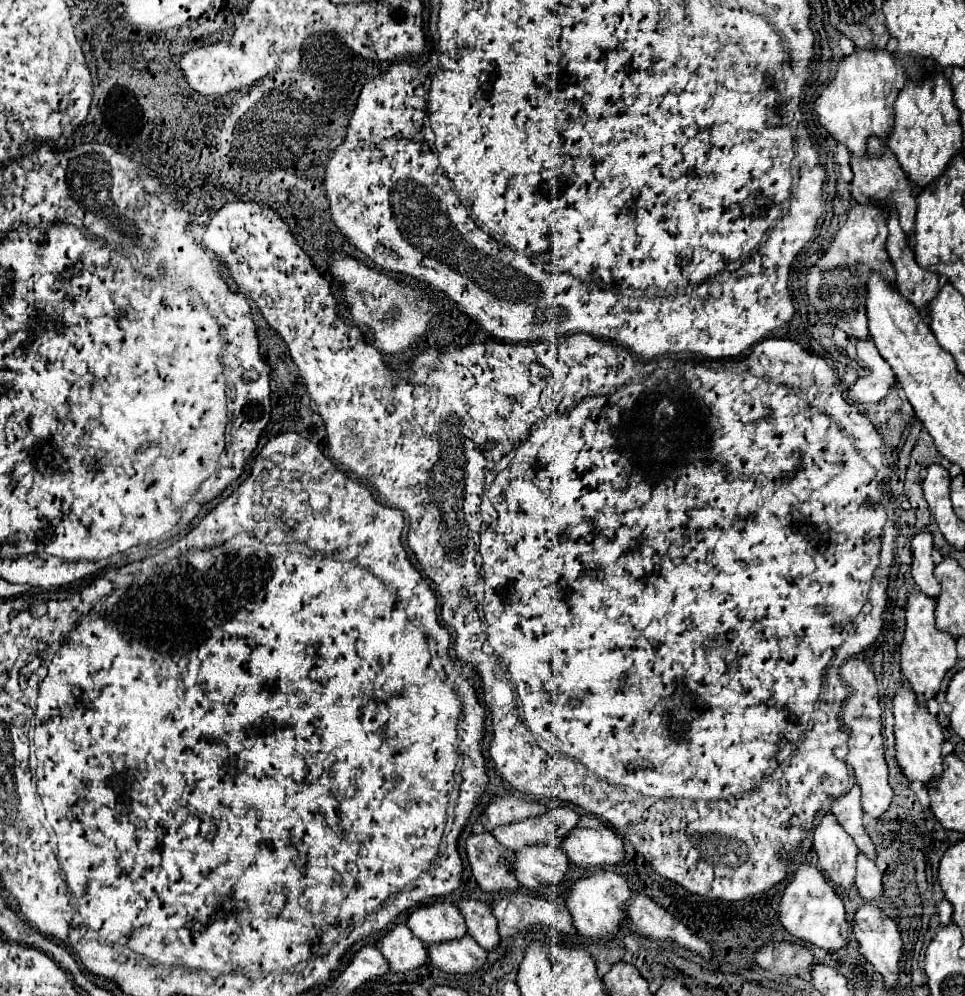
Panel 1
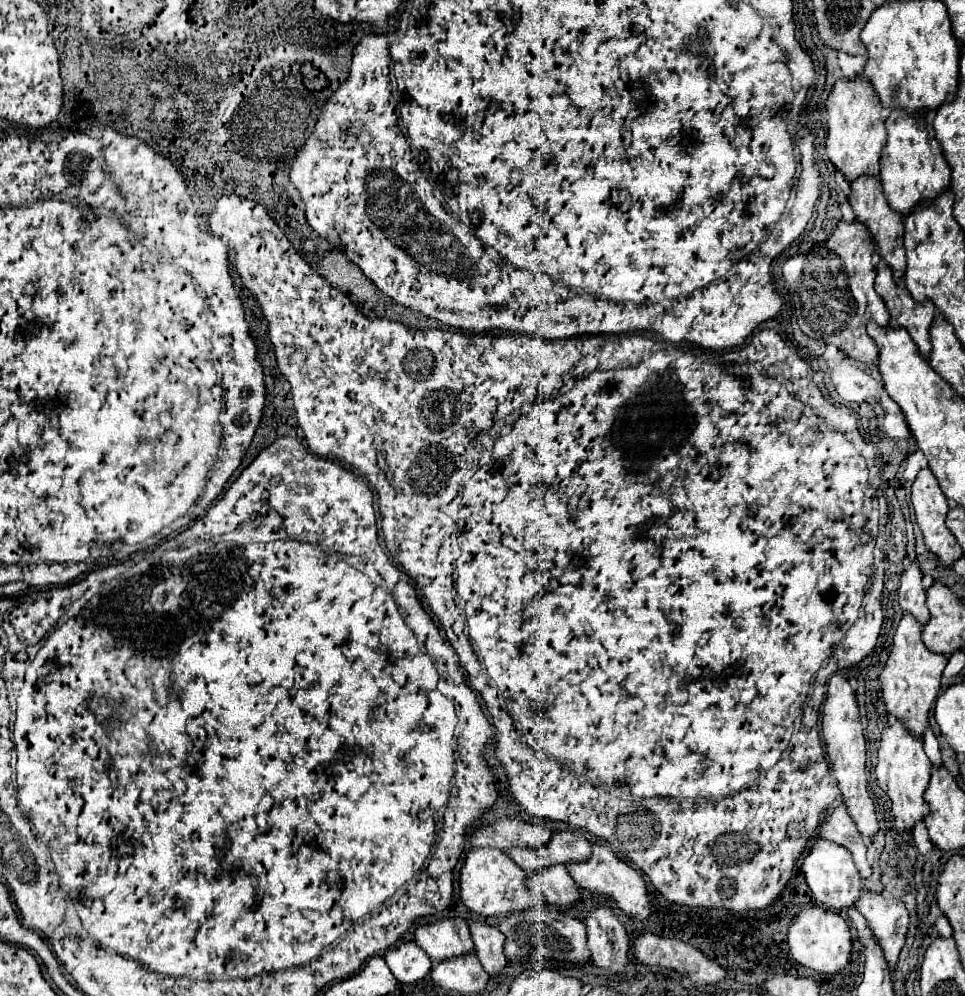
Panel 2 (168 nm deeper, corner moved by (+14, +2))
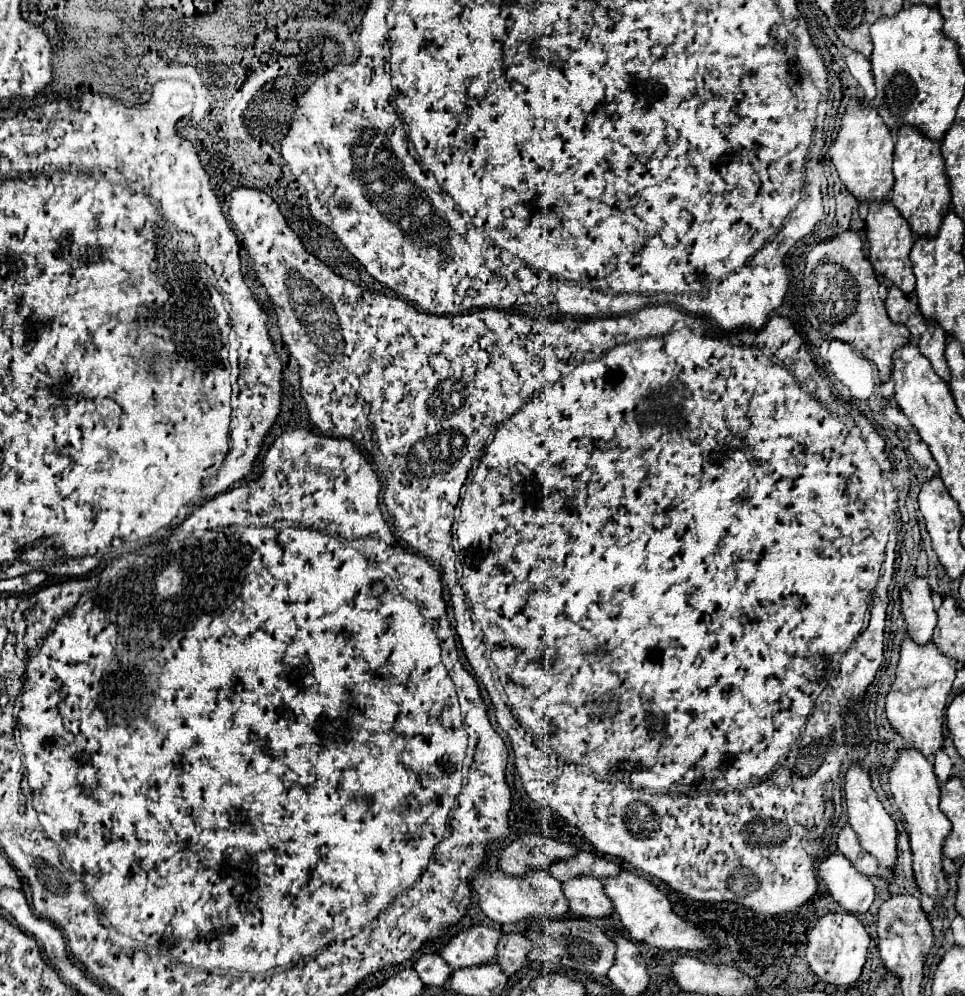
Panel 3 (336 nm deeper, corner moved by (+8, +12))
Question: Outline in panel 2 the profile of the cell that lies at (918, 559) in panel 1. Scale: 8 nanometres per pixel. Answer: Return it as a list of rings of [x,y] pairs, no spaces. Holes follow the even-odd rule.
[[[912,562],[902,574],[898,604],[906,614],[914,616],[922,626],[928,624],[930,614],[926,610],[926,592],[922,588],[922,572],[918,568],[918,562]]]

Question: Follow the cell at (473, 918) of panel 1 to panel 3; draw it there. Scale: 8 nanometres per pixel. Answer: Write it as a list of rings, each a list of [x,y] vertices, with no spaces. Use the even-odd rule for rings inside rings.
[[[502,934],[500,944],[496,946],[496,962],[502,968],[502,972],[506,976],[518,972],[524,962],[526,962],[526,954],[532,950],[532,942],[528,938],[524,938],[522,934]]]

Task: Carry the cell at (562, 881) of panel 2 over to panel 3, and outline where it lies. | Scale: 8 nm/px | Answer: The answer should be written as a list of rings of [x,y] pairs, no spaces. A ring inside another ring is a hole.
[[[574,876],[572,880],[562,882],[562,888],[572,914],[586,918],[604,918],[612,910],[610,898],[604,894],[600,880],[594,876]]]

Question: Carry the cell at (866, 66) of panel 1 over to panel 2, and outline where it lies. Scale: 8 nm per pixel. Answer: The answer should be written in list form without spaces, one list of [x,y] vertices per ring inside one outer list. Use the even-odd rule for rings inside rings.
[[[838,80],[826,100],[828,138],[826,156],[844,174],[848,182],[860,176],[878,176],[882,148],[886,144],[886,128],[882,120],[882,104],[868,80]]]

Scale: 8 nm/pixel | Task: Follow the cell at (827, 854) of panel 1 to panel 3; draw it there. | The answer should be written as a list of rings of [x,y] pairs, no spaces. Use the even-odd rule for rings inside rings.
[[[830,852],[818,864],[818,876],[826,884],[830,896],[852,914],[864,914],[874,902],[874,884],[862,872],[852,868],[850,860],[840,852]]]

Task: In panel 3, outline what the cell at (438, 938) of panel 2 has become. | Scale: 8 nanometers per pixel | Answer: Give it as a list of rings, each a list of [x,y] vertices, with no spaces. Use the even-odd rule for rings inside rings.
[[[470,926],[456,936],[442,942],[438,954],[456,970],[464,966],[476,966],[490,962],[496,956],[500,932],[486,926]]]

